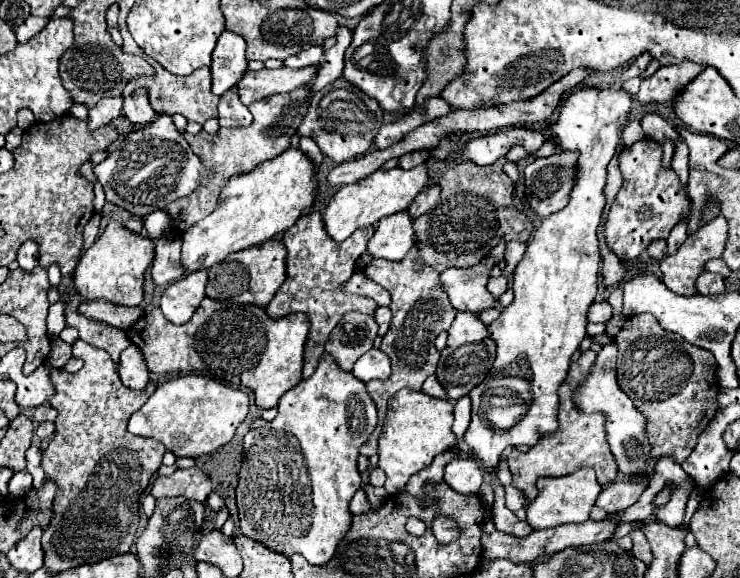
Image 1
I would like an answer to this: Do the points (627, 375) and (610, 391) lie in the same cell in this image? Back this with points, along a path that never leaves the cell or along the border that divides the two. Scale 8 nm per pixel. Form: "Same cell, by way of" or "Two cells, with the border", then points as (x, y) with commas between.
Two cells, with the border (613, 342), (617, 346), (616, 378), (618, 386), (632, 399), (636, 410), (644, 416), (646, 433)

